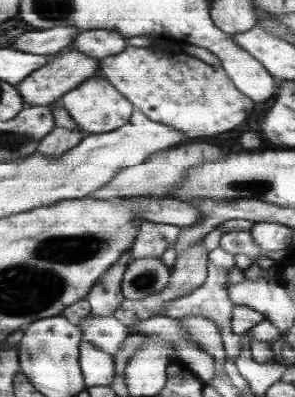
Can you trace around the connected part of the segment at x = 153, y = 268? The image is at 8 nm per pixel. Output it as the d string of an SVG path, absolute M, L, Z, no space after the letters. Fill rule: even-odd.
M146 257L129 264L124 281L126 297L132 300L145 299L161 293L172 278L173 269L162 258Z

